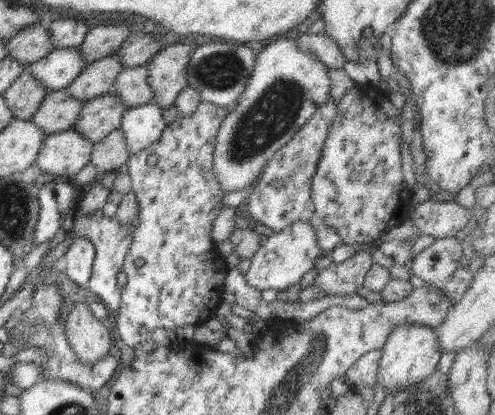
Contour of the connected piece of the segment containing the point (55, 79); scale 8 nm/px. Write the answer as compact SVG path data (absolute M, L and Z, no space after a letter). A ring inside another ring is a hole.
M62 47L50 51L36 64L26 65L25 70L32 73L47 92L51 92L66 90L84 67L78 48Z

